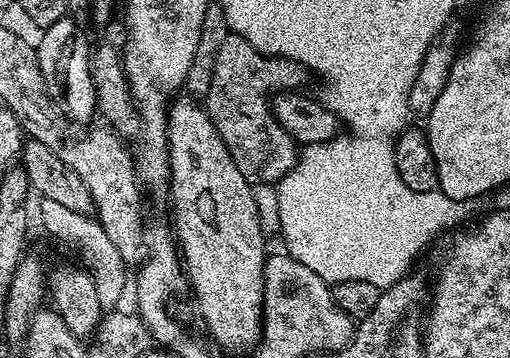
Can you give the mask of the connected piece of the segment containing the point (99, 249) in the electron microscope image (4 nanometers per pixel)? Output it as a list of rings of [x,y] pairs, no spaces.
[[[44,199],[41,204],[41,225],[53,237],[58,237],[61,241],[66,241],[69,245],[74,245],[77,249],[85,252],[85,257],[89,260],[87,264],[88,272],[93,274],[93,282],[97,284],[99,291],[99,303],[102,310],[113,311],[118,308],[121,296],[125,293],[125,269],[127,262],[121,258],[119,251],[115,248],[115,243],[107,236],[107,231],[103,231],[100,221],[96,216],[71,211],[60,203],[54,203],[51,199]]]

